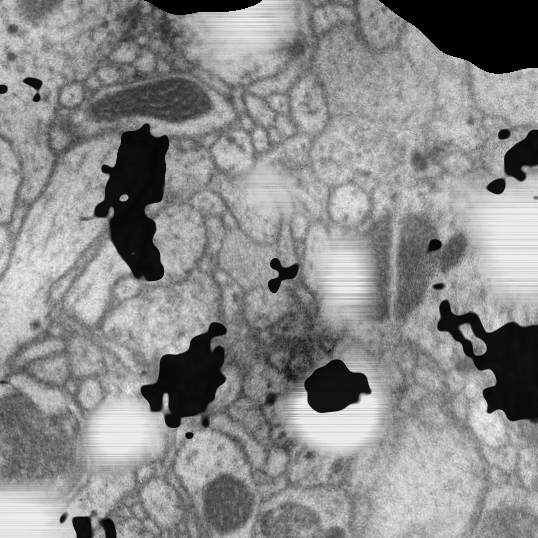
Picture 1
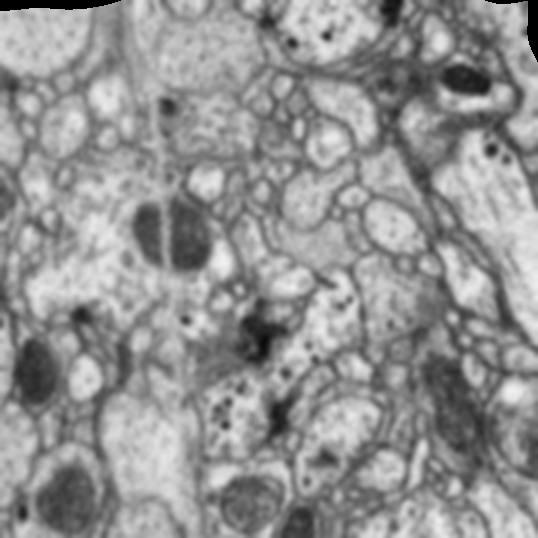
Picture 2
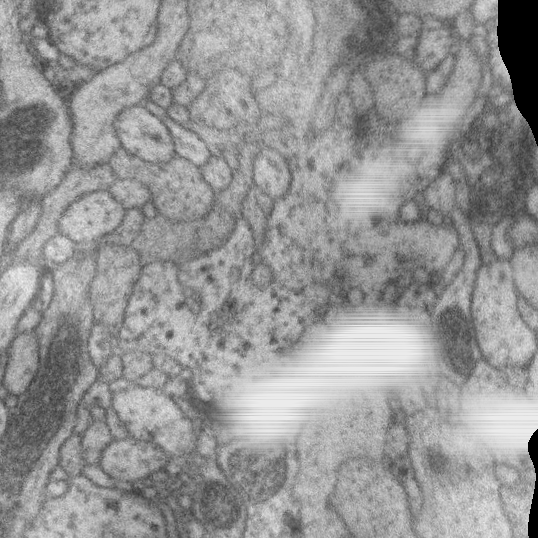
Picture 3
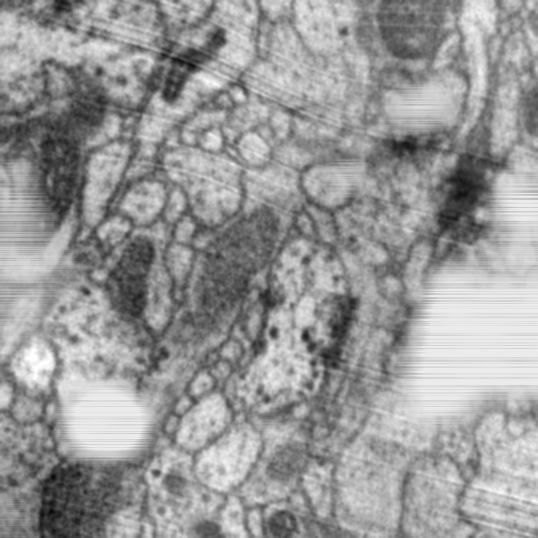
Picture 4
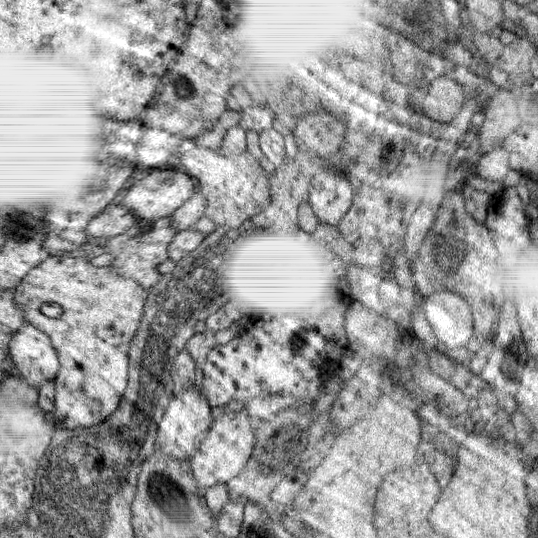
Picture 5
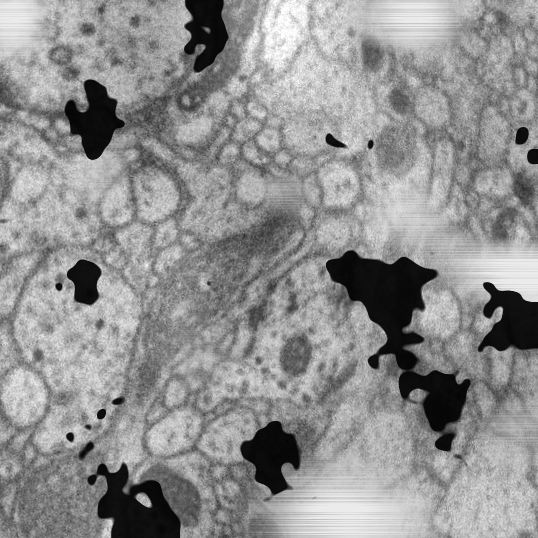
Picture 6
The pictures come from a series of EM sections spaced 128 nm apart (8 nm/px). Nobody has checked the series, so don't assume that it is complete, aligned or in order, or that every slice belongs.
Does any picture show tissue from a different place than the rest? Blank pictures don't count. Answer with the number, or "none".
none

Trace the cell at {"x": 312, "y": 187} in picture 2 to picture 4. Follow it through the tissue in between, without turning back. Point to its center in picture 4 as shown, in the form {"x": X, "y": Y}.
{"x": 213, "y": 182}

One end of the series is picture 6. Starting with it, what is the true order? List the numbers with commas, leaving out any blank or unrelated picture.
6, 5, 4, 3, 2, 1

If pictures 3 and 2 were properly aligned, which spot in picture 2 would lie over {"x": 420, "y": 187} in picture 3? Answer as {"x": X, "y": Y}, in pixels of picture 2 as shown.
{"x": 47, "y": 227}

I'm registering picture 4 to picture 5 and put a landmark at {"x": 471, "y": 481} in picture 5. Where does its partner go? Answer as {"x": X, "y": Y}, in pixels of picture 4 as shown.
{"x": 493, "y": 469}

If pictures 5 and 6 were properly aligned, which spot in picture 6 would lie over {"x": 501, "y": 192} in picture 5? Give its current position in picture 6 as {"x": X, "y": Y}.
{"x": 510, "y": 208}

